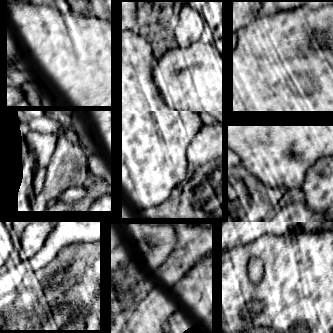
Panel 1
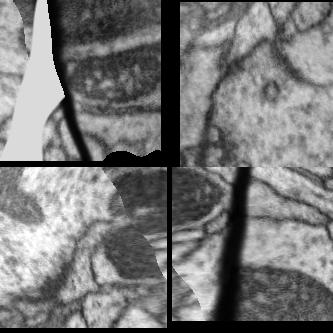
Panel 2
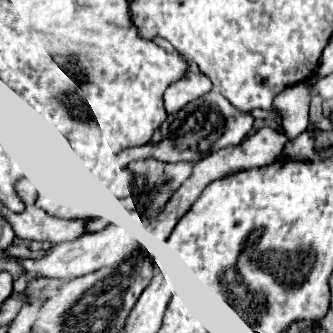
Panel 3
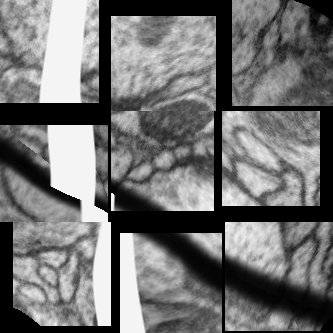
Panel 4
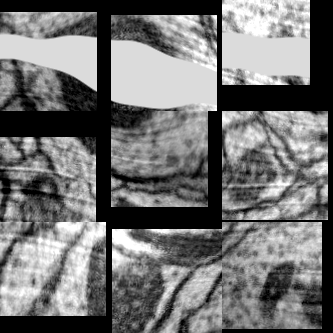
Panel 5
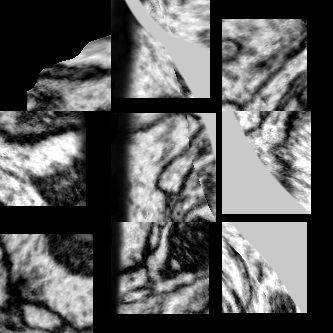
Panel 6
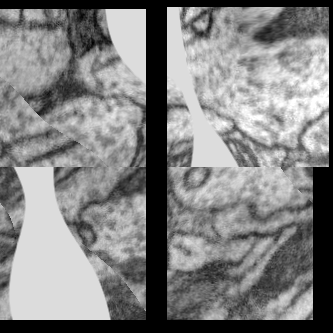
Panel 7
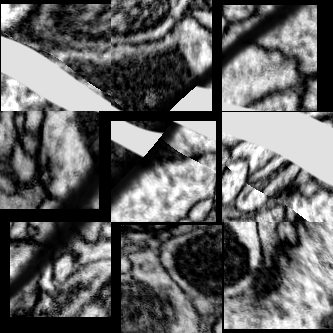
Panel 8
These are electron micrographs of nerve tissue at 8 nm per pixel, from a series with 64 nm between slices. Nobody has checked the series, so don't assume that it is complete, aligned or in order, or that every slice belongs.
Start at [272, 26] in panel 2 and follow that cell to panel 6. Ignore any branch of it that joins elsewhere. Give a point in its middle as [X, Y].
[264, 106]

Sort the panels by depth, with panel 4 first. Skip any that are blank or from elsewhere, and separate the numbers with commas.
4, 8, 2, 6, 5, 3, 1, 7

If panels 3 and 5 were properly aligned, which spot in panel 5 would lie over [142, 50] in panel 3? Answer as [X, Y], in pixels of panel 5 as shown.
[205, 58]

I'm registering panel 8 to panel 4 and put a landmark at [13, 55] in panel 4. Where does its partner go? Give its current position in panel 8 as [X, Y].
[300, 189]

